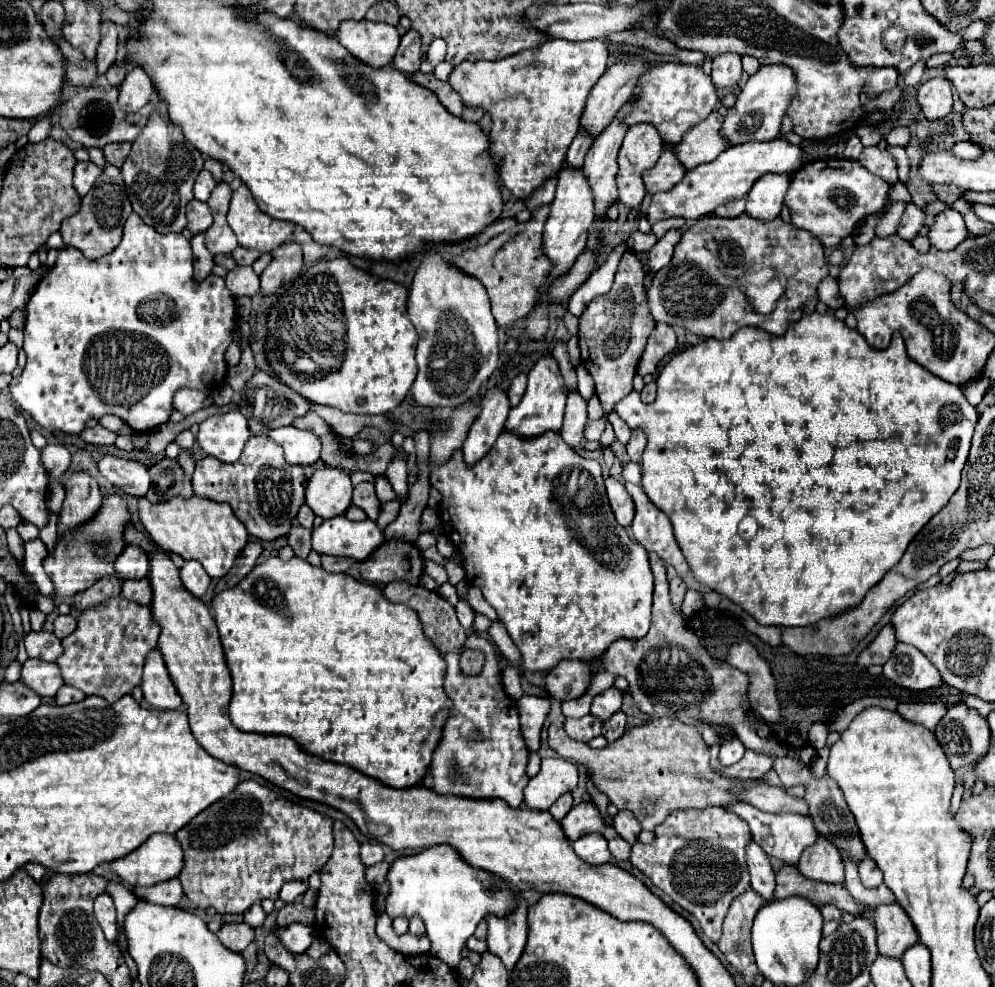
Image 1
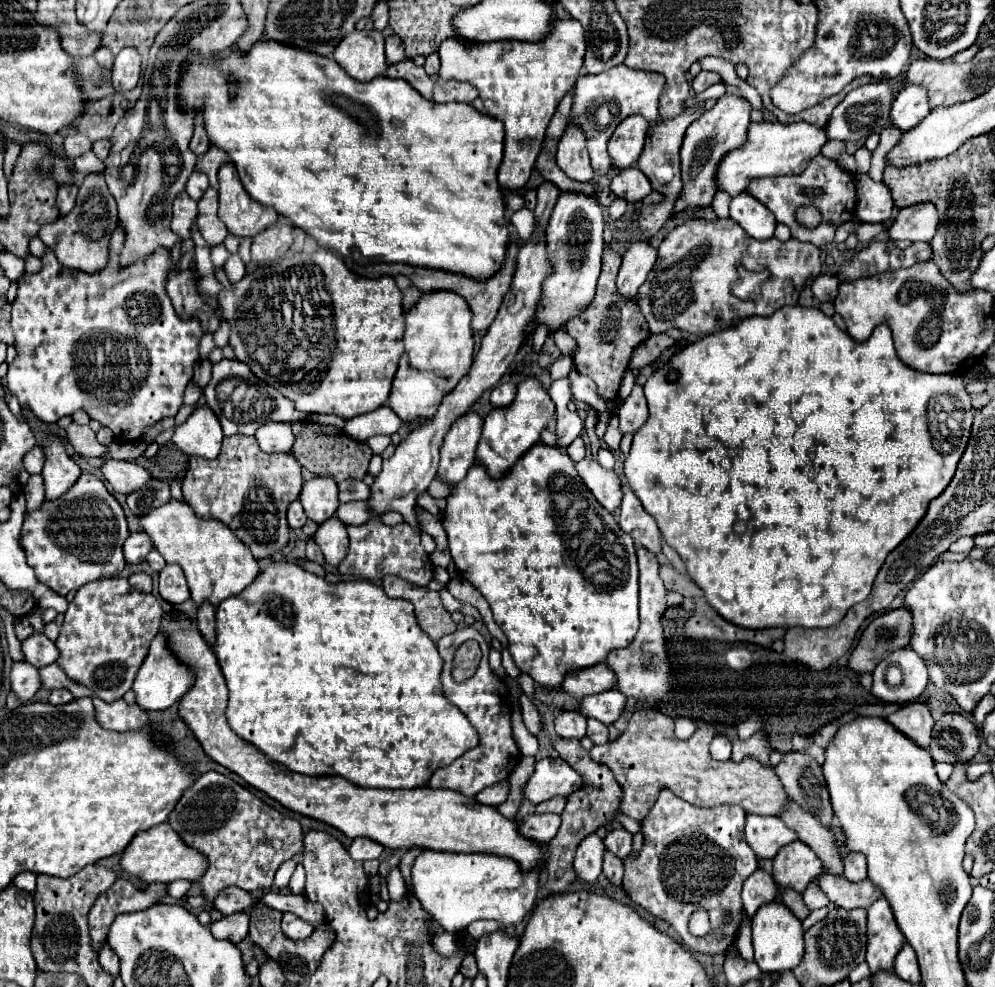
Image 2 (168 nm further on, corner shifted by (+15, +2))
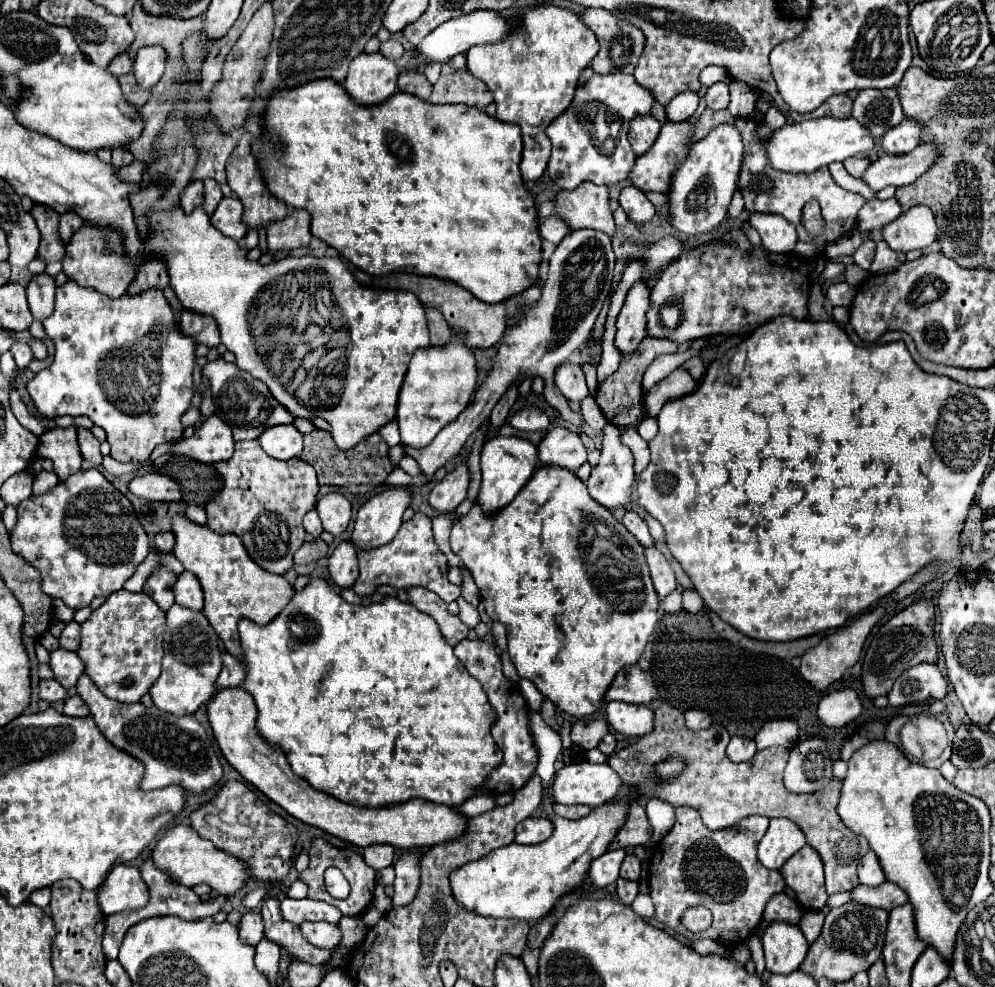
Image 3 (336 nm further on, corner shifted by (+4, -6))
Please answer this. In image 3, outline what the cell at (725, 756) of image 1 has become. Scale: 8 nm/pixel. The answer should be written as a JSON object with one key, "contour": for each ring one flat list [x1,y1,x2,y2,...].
{"contour":[[733,736,731,742,729,742,729,746,727,746,727,756,729,756,733,762,745,762,745,760,749,760,755,752,757,752,755,740,743,738,743,736]]}

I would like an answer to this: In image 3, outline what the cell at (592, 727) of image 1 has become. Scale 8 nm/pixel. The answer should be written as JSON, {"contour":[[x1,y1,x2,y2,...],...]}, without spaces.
{"contour":[[593,718,577,720,571,728,571,740,583,750,591,750,591,748,597,748,597,744,607,732,609,732,609,726,605,720,593,720]]}

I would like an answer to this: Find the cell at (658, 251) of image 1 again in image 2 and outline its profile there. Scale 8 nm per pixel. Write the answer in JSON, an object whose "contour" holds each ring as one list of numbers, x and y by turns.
{"contour":[[648,240,632,242,622,256,622,266,618,272,618,290,626,298,636,298,638,288,644,284,648,272,656,262,658,250]]}

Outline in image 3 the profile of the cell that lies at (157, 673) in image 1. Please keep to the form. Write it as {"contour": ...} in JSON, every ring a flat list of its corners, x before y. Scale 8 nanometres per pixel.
{"contour":[[173,604,167,612,167,628,163,632,163,650,165,650,165,656,163,656,163,672,161,676,157,678,157,682,151,686,149,694,155,702,157,708,165,710,165,712,171,712,175,716,187,716,187,714,195,714,203,704,207,704,213,694,215,694,215,682,217,682,217,676,221,672,221,654,223,654,223,644,219,642,219,634,211,628,209,620,205,618,203,612,193,612,189,608,183,608,179,604]]}

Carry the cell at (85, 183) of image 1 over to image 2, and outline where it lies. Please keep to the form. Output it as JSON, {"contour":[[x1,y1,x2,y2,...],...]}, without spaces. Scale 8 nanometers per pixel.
{"contour":[[64,184,58,186,58,198,56,204,60,208,60,214,68,214,76,202,76,194,78,194,78,184]]}

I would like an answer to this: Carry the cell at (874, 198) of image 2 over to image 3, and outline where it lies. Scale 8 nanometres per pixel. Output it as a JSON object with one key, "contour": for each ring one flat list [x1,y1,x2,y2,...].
{"contour":[[895,198,891,200,869,200,865,206,859,210,857,216,857,228,861,232,871,232,875,228,883,228,885,224,893,222,901,214,901,208]]}

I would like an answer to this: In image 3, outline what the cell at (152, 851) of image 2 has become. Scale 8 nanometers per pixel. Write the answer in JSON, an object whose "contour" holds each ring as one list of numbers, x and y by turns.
{"contour":[[177,824,177,826,167,828,167,832,157,840,151,858,155,866,167,872,175,882,189,888,205,882,223,896,235,894,251,880,247,864,243,864,237,856,229,856,227,852,215,848,209,840,203,840,189,824]]}

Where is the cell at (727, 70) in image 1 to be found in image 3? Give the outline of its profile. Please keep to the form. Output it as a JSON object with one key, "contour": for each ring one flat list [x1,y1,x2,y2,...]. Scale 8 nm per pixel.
{"contour":[[717,82,711,88,707,88,705,102,713,110,725,110,729,106,729,88,725,82]]}

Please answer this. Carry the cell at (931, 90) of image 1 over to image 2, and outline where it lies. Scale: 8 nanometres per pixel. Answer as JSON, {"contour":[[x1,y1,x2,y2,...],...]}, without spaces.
{"contour":[[906,84,892,104,892,124,902,132,920,124,930,112,928,90,918,84]]}

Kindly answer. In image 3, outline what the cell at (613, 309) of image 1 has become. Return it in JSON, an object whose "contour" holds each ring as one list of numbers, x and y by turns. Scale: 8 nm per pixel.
{"contour":[[645,338,637,352,633,352,631,356,623,358,621,360,621,366,617,372,613,372,611,376,607,376,599,388,597,388,597,394,595,394,595,400,601,408,601,412,605,414,607,422,609,424,615,424,615,426,621,426,621,428,637,428,641,424,641,420,645,418,645,412,643,412,643,386,641,386,641,380,643,380,643,374,647,370,647,366,661,354,673,354,677,352,677,344,671,342,671,340,657,340,657,338]]}

